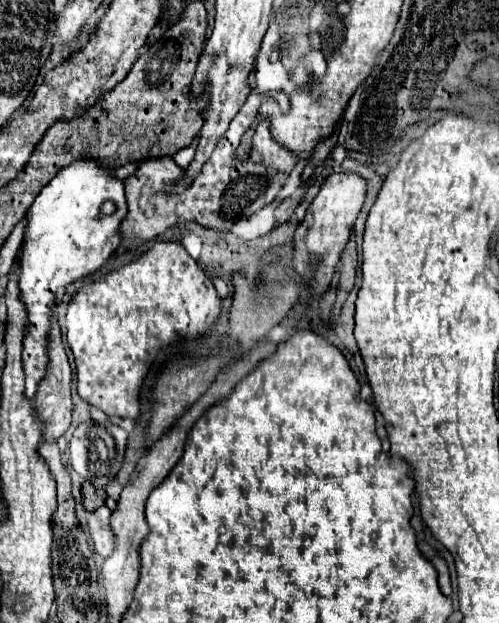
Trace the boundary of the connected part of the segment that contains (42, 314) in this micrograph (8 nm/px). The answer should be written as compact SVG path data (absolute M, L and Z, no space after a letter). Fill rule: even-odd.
M76 159L70 167L62 169L36 197L24 217L24 239L16 255L20 265L18 289L20 299L28 311L28 325L24 329L24 351L22 365L26 375L24 397L34 399L36 389L48 367L48 333L50 315L56 305L60 287L84 279L98 271L106 259L120 245L118 227L128 213L124 185L112 175L112 171L98 167L92 159ZM112 199L116 203L114 215L102 215L100 205Z

